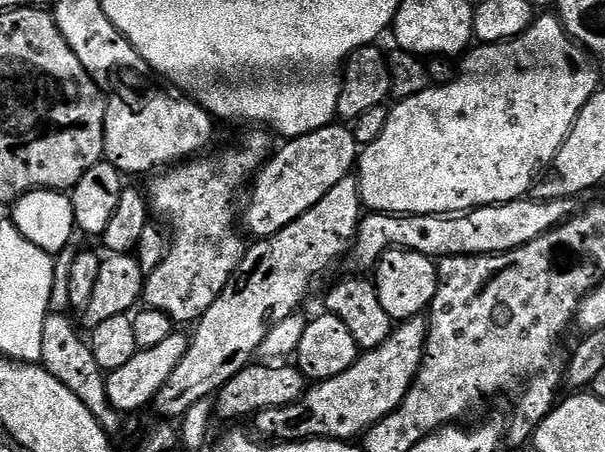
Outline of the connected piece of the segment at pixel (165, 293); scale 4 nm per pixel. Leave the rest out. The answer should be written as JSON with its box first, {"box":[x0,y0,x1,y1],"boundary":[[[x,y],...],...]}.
{"box":[142,134,269,324],"boundary":[[[263,134],[249,135],[244,146],[235,146],[232,150],[221,151],[220,154],[211,153],[207,152],[202,156],[184,160],[156,173],[150,179],[152,180],[151,187],[146,187],[145,190],[150,213],[154,217],[156,214],[160,218],[158,221],[169,231],[169,245],[161,264],[146,275],[142,301],[150,309],[168,314],[172,322],[176,324],[182,324],[182,322],[191,324],[198,320],[210,308],[213,300],[217,300],[217,296],[241,264],[245,245],[243,246],[244,235],[242,233],[239,235],[235,231],[235,222],[237,226],[235,197],[238,196],[239,189],[243,185],[246,187],[252,181],[253,175],[269,157],[267,138]]]}

